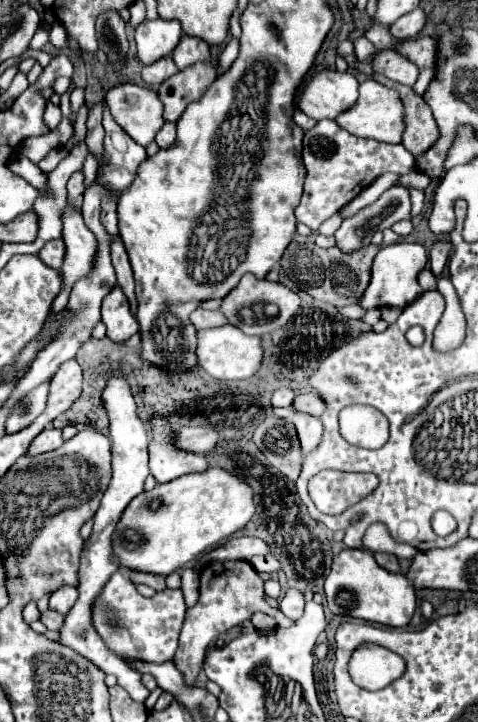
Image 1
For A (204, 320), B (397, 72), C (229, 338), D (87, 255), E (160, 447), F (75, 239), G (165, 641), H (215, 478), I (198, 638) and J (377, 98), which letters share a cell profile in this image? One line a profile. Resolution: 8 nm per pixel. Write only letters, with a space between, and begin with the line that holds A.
A
B
C
D F
E
G
H
I
J

